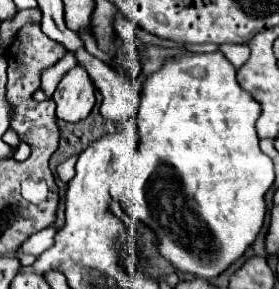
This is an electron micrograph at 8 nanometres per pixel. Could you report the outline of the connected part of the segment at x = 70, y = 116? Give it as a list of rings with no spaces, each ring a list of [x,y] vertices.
[[[81,66],[69,70],[59,82],[53,100],[57,106],[55,112],[59,120],[63,122],[85,120],[95,106],[95,86],[89,80],[89,74]]]

